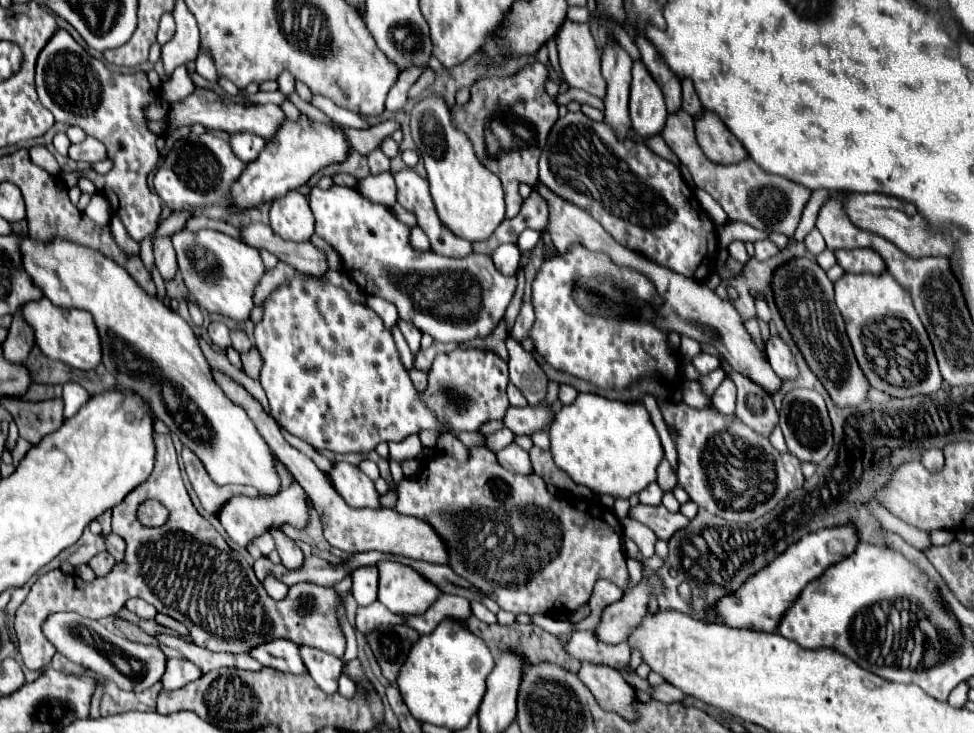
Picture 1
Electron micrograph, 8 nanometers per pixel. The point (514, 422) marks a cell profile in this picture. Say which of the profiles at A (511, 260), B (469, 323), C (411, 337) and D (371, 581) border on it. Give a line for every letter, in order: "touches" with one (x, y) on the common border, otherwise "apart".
A: apart
B: apart
C: apart
D: apart

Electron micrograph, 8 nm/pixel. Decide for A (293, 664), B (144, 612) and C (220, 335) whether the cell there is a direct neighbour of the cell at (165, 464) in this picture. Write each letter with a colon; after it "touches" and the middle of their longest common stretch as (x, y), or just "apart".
A: touches (276, 639)
B: touches (144, 600)
C: apart

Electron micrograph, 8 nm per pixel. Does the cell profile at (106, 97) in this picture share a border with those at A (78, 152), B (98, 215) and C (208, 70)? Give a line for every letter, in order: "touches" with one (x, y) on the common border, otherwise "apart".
A: touches (101, 143)
B: touches (107, 201)
C: apart

